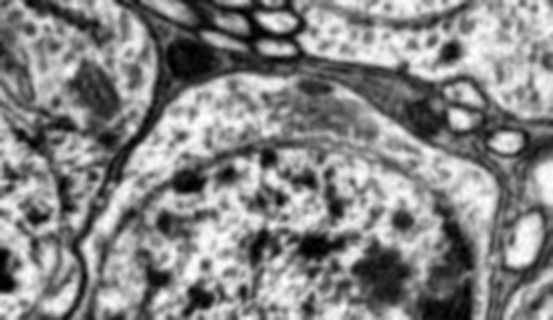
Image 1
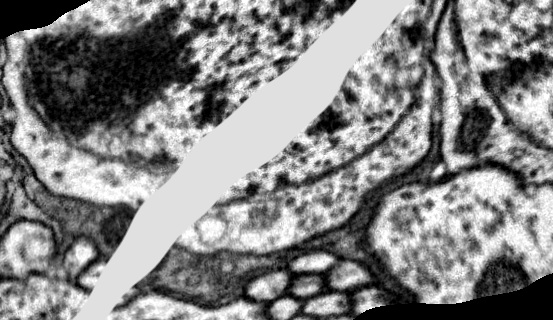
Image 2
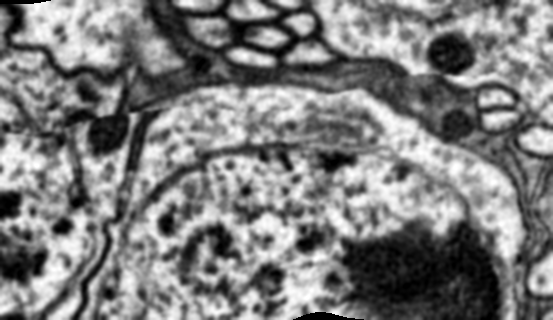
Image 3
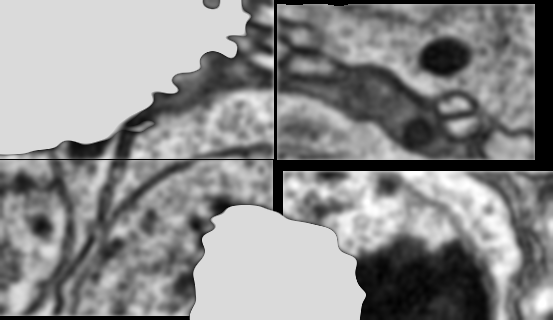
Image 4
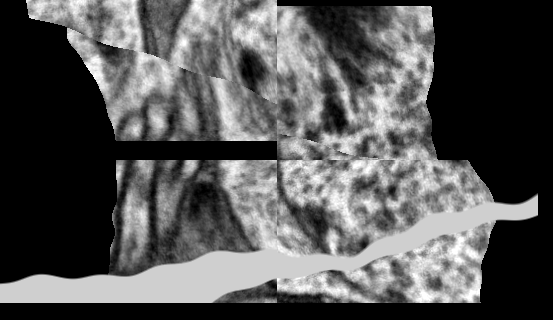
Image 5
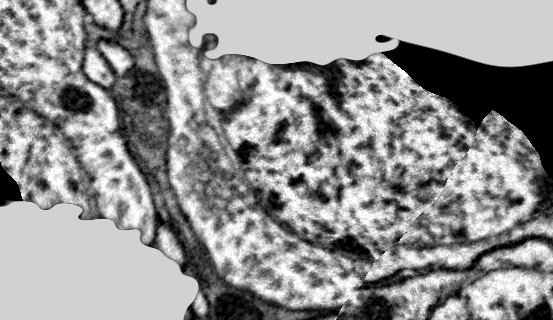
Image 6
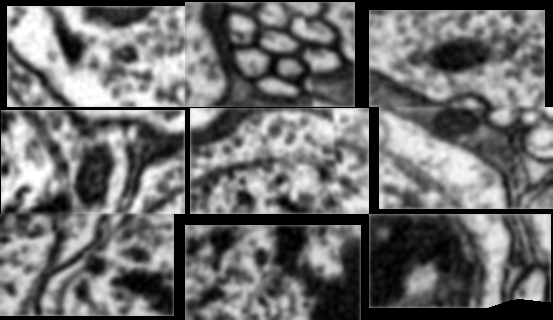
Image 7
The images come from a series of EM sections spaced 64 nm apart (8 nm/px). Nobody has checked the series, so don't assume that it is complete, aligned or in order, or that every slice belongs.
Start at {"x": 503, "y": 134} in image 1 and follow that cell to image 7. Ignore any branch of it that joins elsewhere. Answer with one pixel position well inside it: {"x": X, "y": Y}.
{"x": 548, "y": 142}

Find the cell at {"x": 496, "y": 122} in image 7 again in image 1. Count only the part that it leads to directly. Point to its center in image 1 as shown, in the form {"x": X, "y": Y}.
{"x": 459, "y": 119}

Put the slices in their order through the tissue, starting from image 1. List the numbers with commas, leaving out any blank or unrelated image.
1, 6, 5, 3, 4, 2, 7

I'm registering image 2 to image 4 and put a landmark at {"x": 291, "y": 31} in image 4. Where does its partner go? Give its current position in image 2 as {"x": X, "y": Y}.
{"x": 303, "y": 309}

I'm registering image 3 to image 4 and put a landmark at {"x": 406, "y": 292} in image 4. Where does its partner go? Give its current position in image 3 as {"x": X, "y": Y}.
{"x": 418, "y": 275}

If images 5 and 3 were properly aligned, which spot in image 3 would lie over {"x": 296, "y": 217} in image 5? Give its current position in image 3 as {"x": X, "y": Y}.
{"x": 195, "y": 166}

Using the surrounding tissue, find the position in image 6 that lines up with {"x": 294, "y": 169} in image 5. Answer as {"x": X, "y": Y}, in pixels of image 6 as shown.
{"x": 297, "y": 218}

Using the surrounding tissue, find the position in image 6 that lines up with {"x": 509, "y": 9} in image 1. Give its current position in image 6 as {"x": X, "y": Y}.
{"x": 10, "y": 73}

